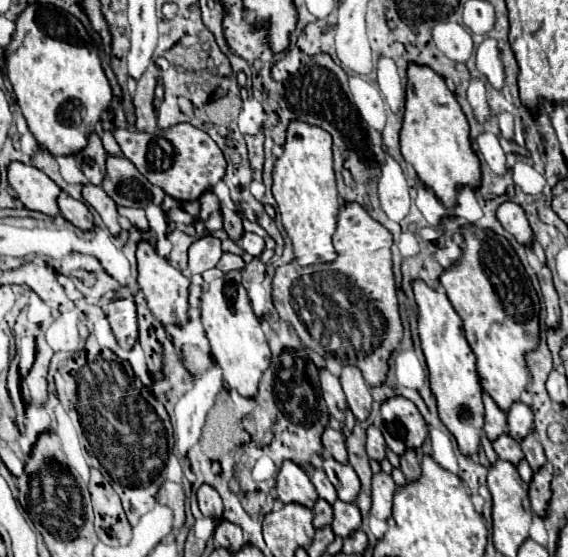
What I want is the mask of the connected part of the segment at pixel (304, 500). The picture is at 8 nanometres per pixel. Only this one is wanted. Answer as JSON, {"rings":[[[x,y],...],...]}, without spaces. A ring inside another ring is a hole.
{"rings":[[[285,461],[277,477],[277,497],[283,503],[299,503],[311,509],[319,495],[309,475],[293,461]]]}

